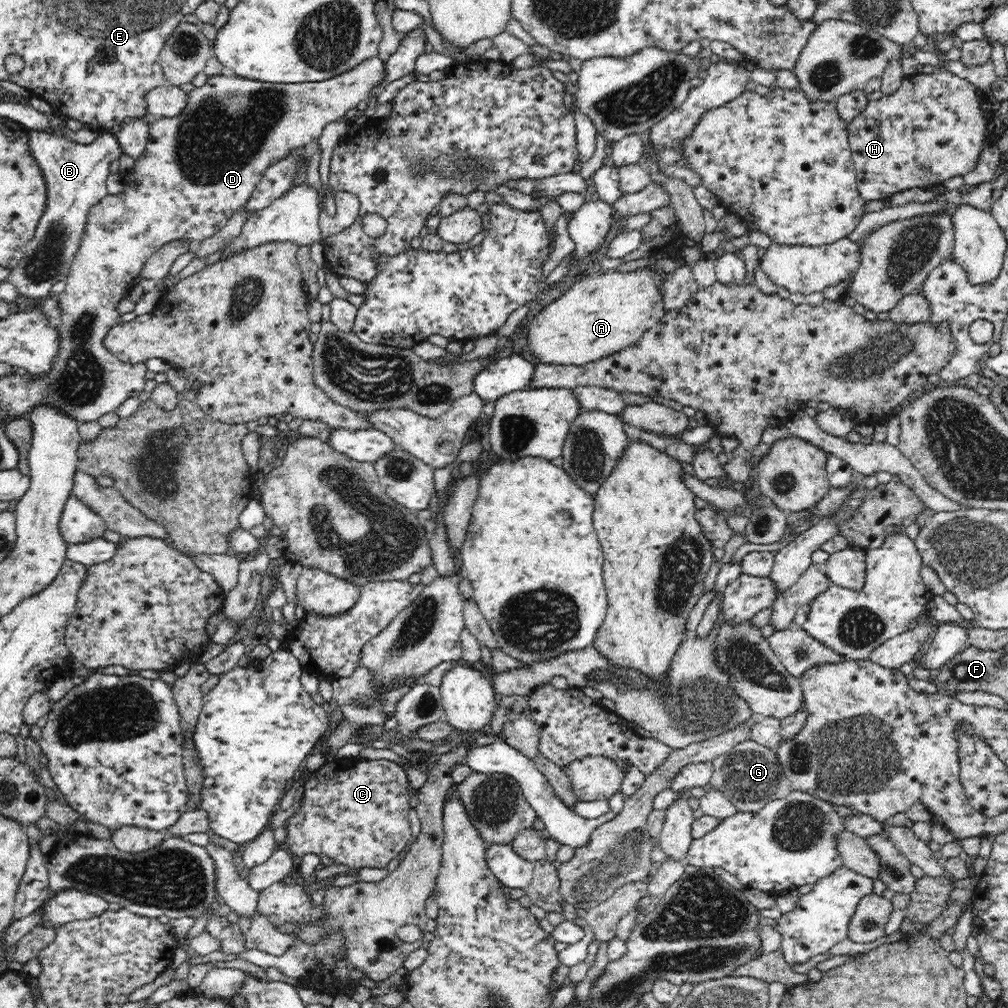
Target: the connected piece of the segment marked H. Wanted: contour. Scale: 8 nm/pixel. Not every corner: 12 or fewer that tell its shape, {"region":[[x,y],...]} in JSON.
{"region":[[951,71],[847,126],[860,196],[974,170],[993,115]]}

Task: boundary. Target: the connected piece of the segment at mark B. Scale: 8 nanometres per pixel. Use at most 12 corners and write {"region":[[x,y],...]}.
{"region":[[30,129],[47,201],[6,281],[43,301],[108,194],[117,134]]}

